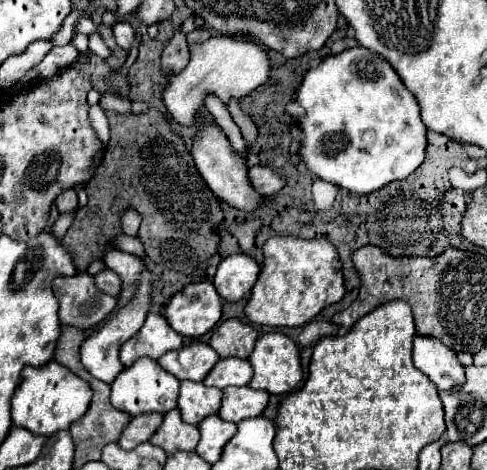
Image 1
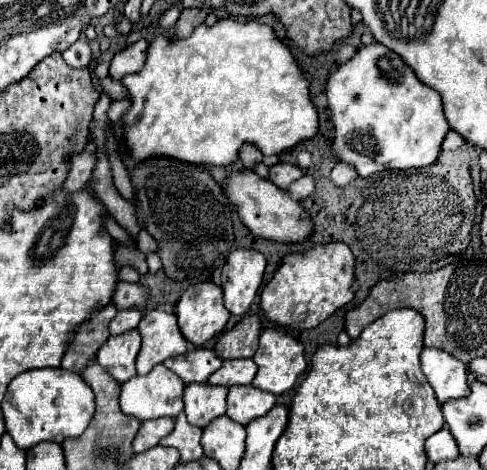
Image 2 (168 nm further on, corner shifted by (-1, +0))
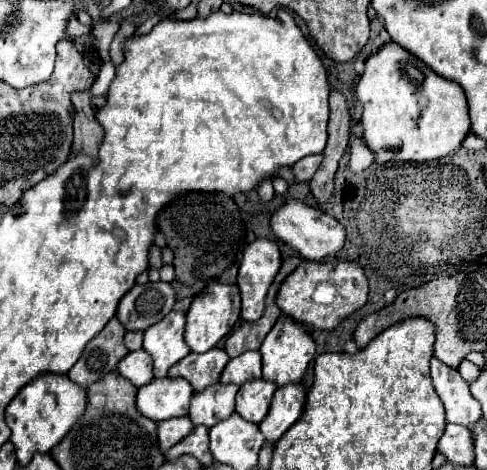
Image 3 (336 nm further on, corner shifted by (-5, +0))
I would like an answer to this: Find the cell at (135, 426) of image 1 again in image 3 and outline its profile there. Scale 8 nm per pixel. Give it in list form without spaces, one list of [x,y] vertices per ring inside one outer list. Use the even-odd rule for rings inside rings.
[[[177,417],[159,421],[157,429],[159,429],[159,445],[163,451],[167,451],[169,447],[177,445],[183,437],[187,437],[195,429],[195,425],[191,423],[189,417]]]

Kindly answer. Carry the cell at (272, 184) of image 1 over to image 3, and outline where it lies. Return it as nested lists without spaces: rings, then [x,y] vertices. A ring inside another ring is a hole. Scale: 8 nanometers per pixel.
[[[309,155],[303,161],[299,161],[299,165],[293,167],[293,173],[295,173],[297,181],[311,181],[311,177],[319,169],[321,161],[323,161],[323,155]]]

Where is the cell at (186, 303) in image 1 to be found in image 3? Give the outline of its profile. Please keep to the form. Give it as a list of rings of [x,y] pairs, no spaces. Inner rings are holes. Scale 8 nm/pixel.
[[[211,283],[203,295],[195,297],[189,311],[187,311],[187,325],[185,325],[185,341],[195,353],[205,353],[213,349],[241,317],[241,295],[237,285],[227,283]]]

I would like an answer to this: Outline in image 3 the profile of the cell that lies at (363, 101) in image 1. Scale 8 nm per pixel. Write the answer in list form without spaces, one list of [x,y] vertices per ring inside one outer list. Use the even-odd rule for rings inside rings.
[[[385,43],[377,55],[371,55],[365,63],[365,71],[355,85],[355,97],[363,103],[363,139],[367,141],[369,149],[377,155],[377,163],[387,161],[433,161],[441,159],[453,151],[457,151],[471,131],[469,109],[467,109],[467,95],[463,87],[455,81],[437,75],[431,67],[427,67],[421,59],[411,55],[397,43]]]

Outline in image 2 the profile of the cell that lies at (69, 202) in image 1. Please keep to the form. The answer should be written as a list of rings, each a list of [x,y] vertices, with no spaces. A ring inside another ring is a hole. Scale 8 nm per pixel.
[[[93,141],[85,147],[85,151],[81,151],[79,155],[71,157],[71,169],[69,169],[69,175],[67,175],[67,181],[63,183],[63,189],[67,193],[75,193],[75,191],[81,191],[89,177],[91,177],[91,171],[93,171],[93,165],[95,165],[95,145]]]

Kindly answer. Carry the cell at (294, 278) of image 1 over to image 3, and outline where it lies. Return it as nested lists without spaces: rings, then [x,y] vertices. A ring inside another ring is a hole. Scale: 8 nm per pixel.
[[[303,261],[281,285],[277,293],[277,305],[285,315],[289,315],[293,321],[311,325],[317,329],[331,331],[335,329],[341,321],[345,321],[351,313],[355,313],[359,307],[367,303],[367,277],[359,265],[351,265],[351,261],[325,261],[325,263],[315,263],[315,261]],[[319,283],[333,283],[337,287],[337,299],[331,305],[317,305],[313,303],[313,291]]]

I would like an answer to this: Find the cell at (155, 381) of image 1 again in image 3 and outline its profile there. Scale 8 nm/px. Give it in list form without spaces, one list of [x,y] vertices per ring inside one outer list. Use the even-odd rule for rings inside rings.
[[[153,379],[137,391],[137,409],[159,423],[171,417],[187,415],[191,397],[193,387],[185,379]]]

